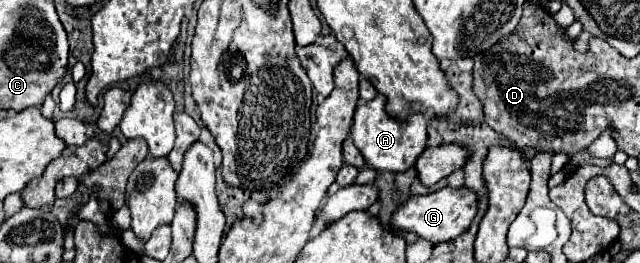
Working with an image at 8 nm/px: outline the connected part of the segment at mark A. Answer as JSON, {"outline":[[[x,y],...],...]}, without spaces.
{"outline":[[[377,94],[373,100],[357,106],[351,136],[359,152],[365,156],[367,166],[379,172],[405,172],[415,166],[419,154],[427,148],[427,120],[423,114],[413,114],[411,118],[401,120],[389,116],[385,112],[385,96]]]}

